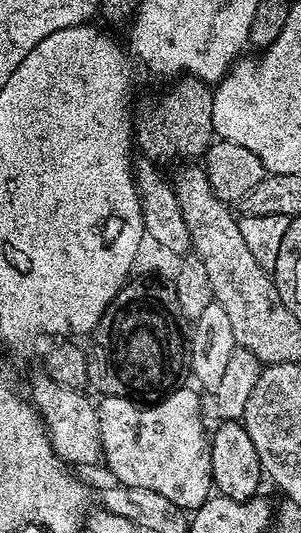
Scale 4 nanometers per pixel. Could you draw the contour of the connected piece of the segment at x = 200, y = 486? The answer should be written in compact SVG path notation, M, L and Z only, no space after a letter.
M180 385L150 405L112 395L97 403L102 462L111 470L111 479L161 493L187 513L194 513L213 494L209 427L203 424L203 403L195 391Z

